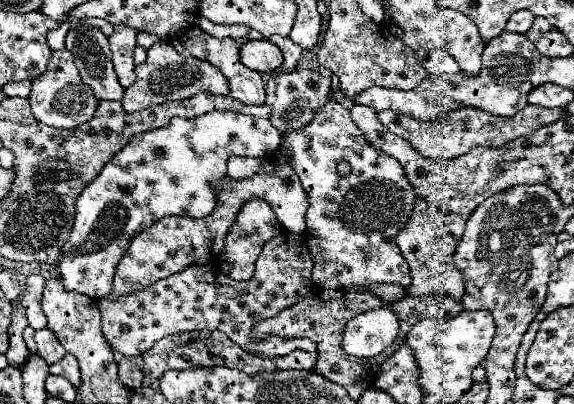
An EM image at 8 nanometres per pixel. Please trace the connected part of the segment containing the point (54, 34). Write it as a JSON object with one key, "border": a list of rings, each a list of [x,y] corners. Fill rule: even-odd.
{"border":[[[64,20],[58,28],[50,30],[48,32],[48,46],[52,50],[62,50],[64,48],[64,36],[66,36],[68,30],[70,30],[70,22],[68,20]]]}

